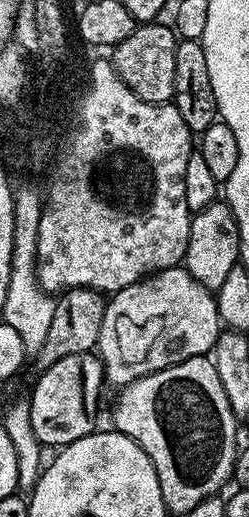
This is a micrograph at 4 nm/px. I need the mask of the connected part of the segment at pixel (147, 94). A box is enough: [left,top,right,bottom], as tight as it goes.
[113,22,177,104]

